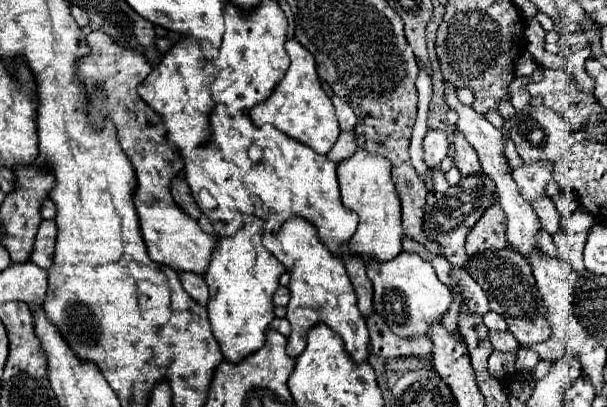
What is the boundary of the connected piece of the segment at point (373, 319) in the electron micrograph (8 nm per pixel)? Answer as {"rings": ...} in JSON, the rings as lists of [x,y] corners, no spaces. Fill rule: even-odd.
{"rings":[[[371,314],[367,318],[369,334],[371,334],[371,352],[383,358],[399,358],[399,356],[419,356],[423,360],[431,360],[431,340],[427,336],[419,338],[401,338],[389,330],[379,314]]]}

